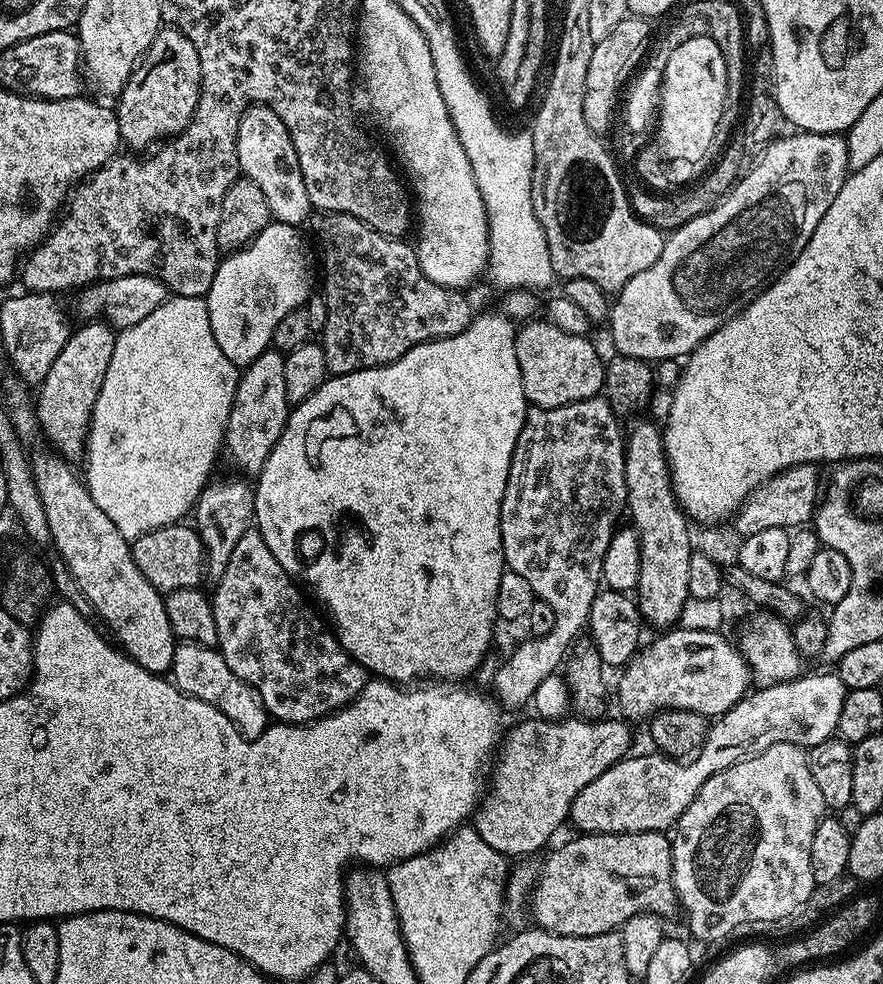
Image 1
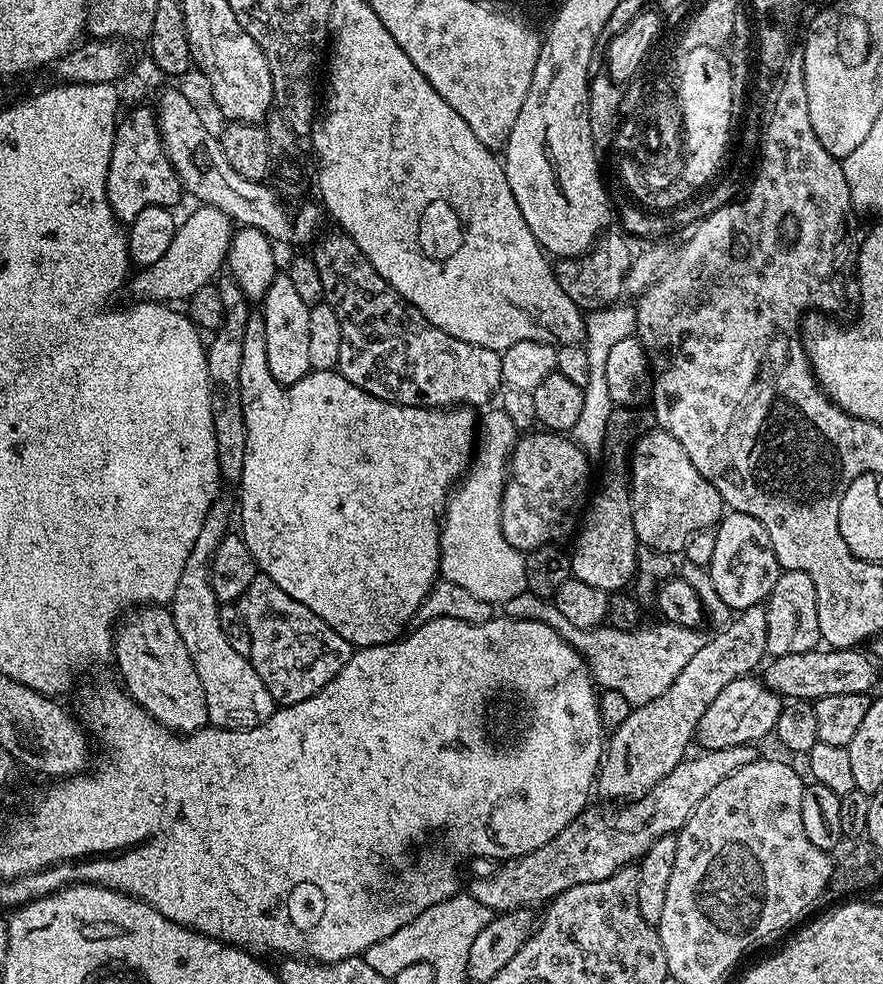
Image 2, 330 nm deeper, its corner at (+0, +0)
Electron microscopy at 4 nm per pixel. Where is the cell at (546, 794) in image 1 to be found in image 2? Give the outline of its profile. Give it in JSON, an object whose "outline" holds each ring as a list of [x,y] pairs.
{"outline":[[[741,678],[730,682],[710,706],[706,706],[706,714],[702,714],[696,724],[695,743],[701,749],[713,752],[726,746],[753,744],[760,742],[764,735],[775,731],[782,713],[781,697],[765,688],[763,683],[752,681],[752,678]]]}

